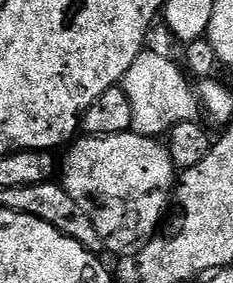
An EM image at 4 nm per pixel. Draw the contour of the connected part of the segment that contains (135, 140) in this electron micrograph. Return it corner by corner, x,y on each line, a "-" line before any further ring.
133,131
120,135
104,135
92,137
82,135
65,150
66,158
60,161
60,184
76,204
82,208
84,215
92,219
92,227
100,234
103,250
126,255
137,250
139,246
150,240
159,232
166,208
171,208
172,194
176,189
176,170
170,152
161,140
145,137

